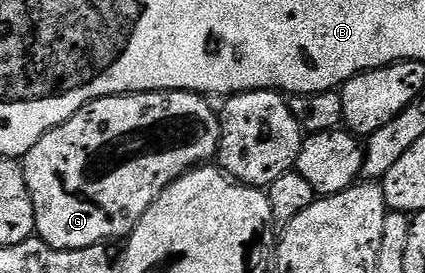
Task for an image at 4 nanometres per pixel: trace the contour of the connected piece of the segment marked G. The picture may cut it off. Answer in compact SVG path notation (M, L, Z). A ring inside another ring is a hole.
M137 91L130 95L110 95L104 99L95 99L87 103L69 121L65 121L59 127L53 128L33 149L29 149L22 156L21 162L25 173L25 185L29 189L29 197L33 201L33 213L35 214L35 235L42 239L53 249L62 251L76 251L86 247L98 247L106 244L106 239L119 239L130 236L131 230L141 221L141 217L165 193L170 183L177 181L187 171L194 167L210 164L219 154L219 138L221 137L220 116L214 115L206 105L202 94L194 91Z

